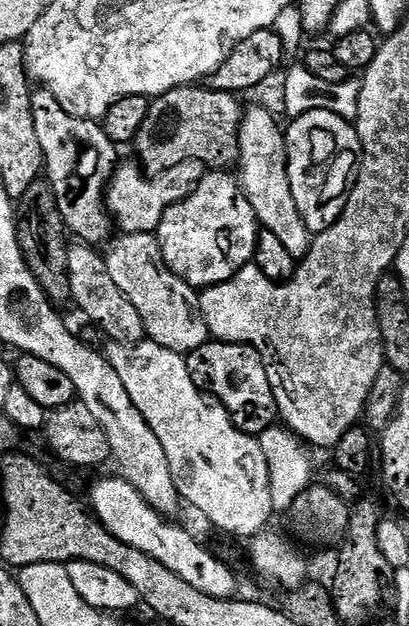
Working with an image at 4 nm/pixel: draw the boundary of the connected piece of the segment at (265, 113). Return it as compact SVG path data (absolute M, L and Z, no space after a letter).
M259 105L248 108L243 114L243 122L239 124L237 176L260 226L266 232L277 235L277 239L289 250L289 255L296 259L306 258L313 244L313 235L305 227L305 219L301 219L301 211L297 211L297 202L293 199L293 187L289 187L285 129L275 122L269 110Z

